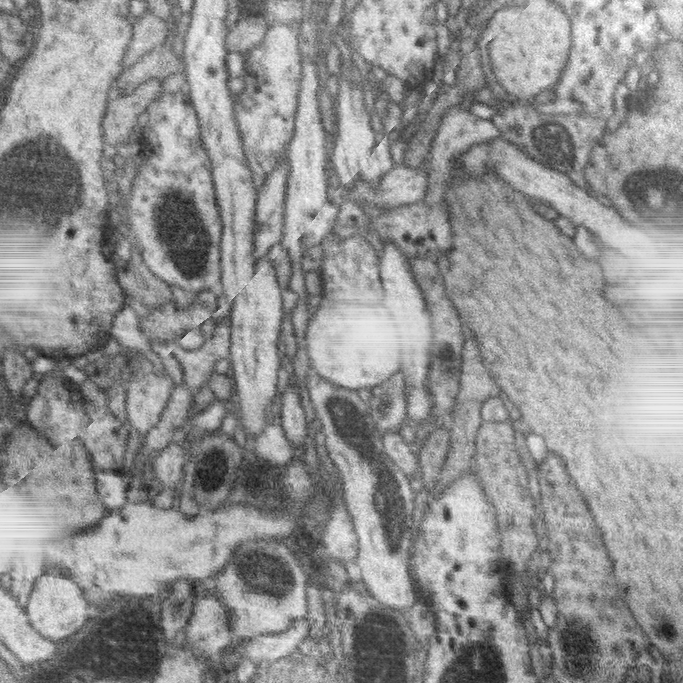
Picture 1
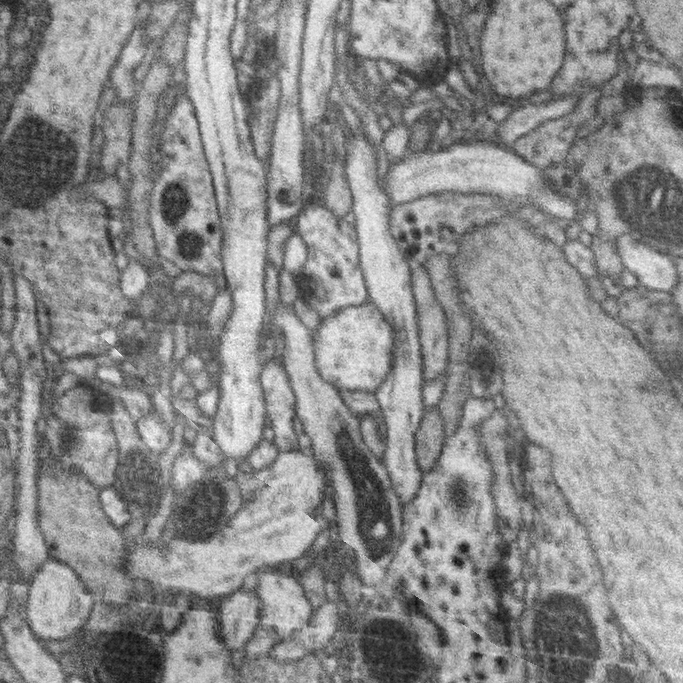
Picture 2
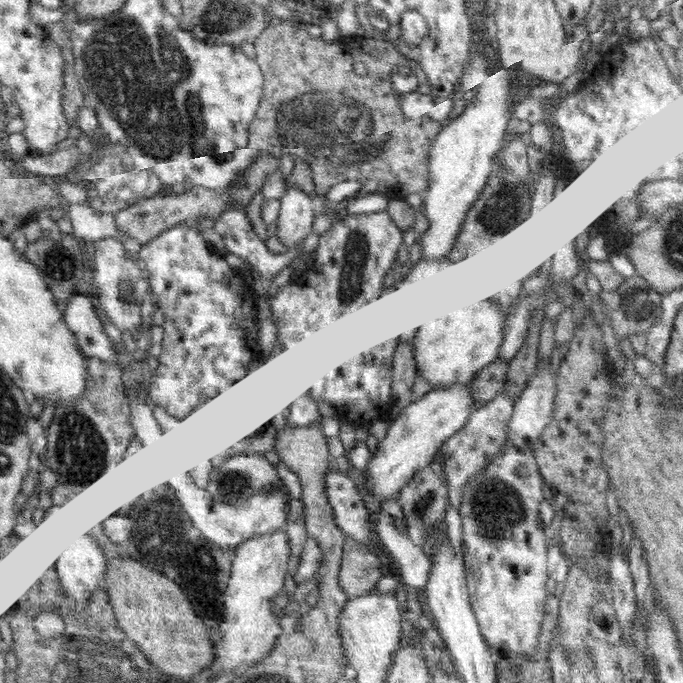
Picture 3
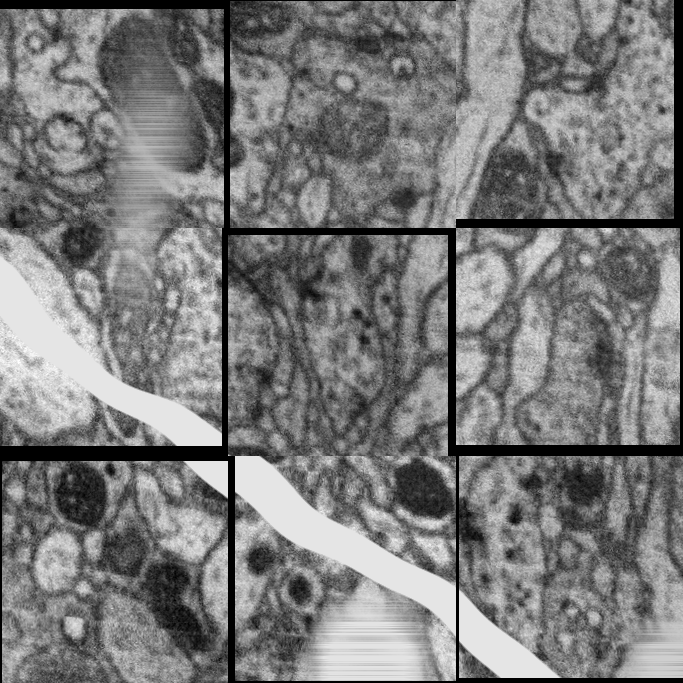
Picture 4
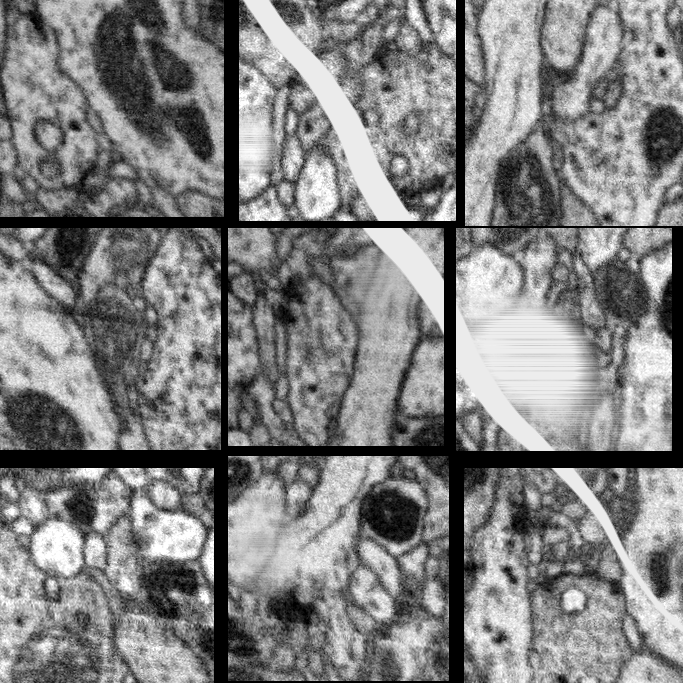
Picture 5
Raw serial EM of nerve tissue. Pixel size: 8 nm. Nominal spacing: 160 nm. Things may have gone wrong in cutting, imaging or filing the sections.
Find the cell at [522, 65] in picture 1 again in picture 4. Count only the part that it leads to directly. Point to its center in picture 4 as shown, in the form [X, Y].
[553, 25]

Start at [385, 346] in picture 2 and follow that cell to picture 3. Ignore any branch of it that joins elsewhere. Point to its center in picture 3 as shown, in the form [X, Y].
[462, 335]

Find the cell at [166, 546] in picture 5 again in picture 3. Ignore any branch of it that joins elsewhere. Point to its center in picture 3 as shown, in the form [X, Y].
[227, 525]

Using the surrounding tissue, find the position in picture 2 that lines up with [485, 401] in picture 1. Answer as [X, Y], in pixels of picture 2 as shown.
[469, 402]

